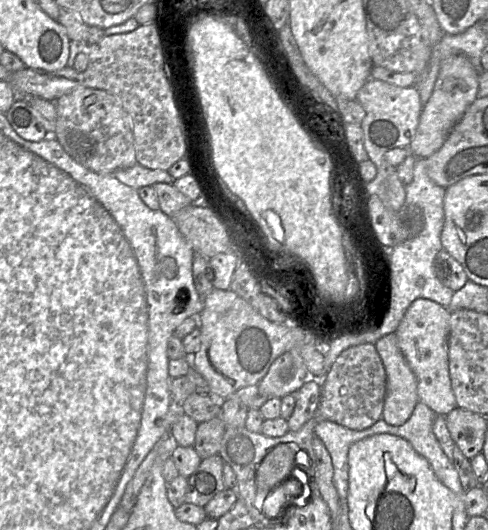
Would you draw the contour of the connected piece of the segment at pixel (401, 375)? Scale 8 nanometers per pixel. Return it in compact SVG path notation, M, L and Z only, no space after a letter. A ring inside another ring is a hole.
M395 333L375 343L386 372L386 395L382 420L392 426L403 425L419 401L417 379L405 360Z

